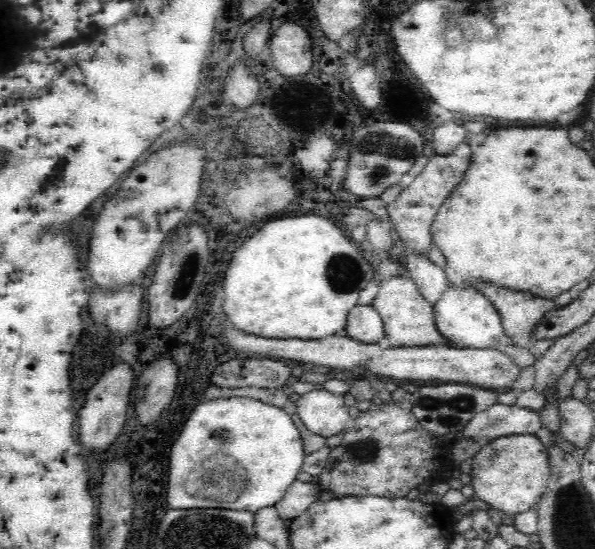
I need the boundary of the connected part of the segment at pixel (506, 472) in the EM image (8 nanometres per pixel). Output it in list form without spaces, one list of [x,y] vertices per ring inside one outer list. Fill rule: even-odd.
[[[536,434],[504,435],[483,445],[471,458],[471,481],[475,499],[482,499],[505,516],[534,509],[550,478],[548,448]]]

